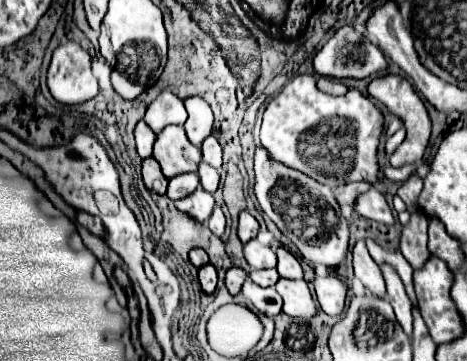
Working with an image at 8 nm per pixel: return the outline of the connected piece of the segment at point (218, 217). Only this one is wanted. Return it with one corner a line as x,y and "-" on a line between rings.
215,206
211,218
207,220
207,226
209,226
209,230
211,230
215,236
223,236
223,232
225,232
225,214
221,212
219,206

